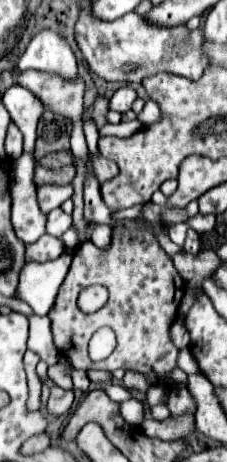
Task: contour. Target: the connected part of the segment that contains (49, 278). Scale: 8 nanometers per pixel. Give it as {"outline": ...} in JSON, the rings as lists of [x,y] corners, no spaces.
{"outline":[[[65,250],[56,260],[48,262],[26,262],[18,276],[16,298],[26,302],[34,314],[44,316],[58,294],[58,288],[70,268],[74,252]]]}

